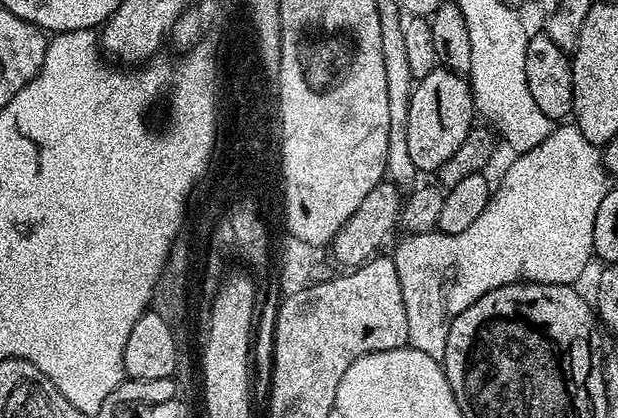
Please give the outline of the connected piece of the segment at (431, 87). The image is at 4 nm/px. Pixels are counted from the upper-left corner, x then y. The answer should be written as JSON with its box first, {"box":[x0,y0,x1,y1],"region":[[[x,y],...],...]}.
{"box":[407,68,476,172],"region":[[[437,68],[429,72],[429,76],[418,79],[414,83],[409,100],[409,116],[407,117],[407,161],[419,170],[431,170],[437,172],[461,144],[465,144],[465,136],[473,128],[471,121],[476,121],[475,101],[471,95],[470,81],[462,74],[454,74],[446,68]]]}

